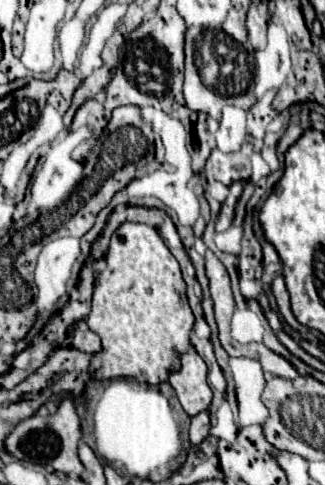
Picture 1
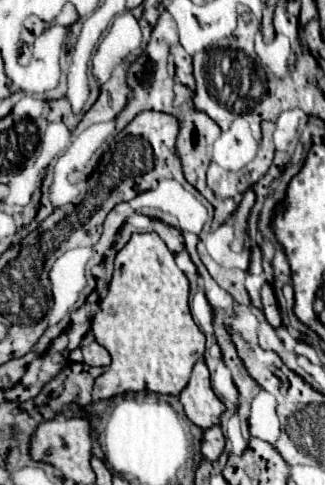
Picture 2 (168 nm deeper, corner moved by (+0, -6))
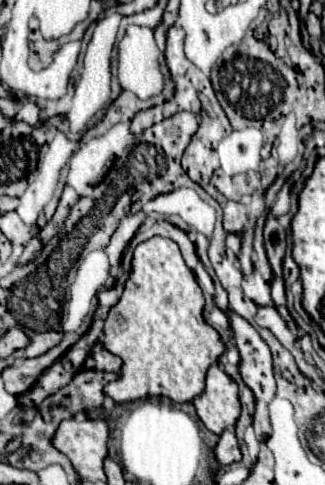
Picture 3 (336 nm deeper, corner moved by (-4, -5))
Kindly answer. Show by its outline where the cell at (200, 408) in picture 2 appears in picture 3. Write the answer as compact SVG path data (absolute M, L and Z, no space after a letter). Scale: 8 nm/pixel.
M212 365L208 369L206 391L192 403L200 421L216 435L220 435L224 429L234 429L242 409L236 381L226 375L220 365Z

